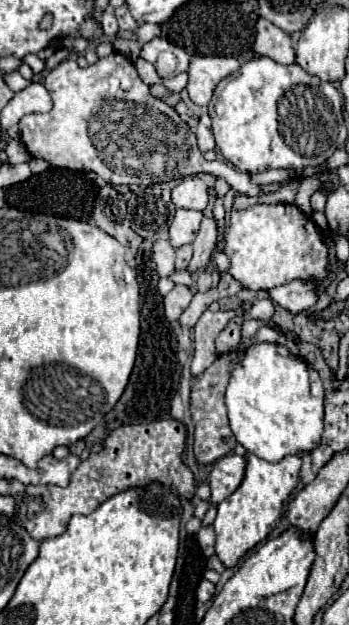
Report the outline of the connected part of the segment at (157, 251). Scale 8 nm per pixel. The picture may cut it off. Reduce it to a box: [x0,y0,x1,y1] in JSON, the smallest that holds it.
[152,239,174,277]

